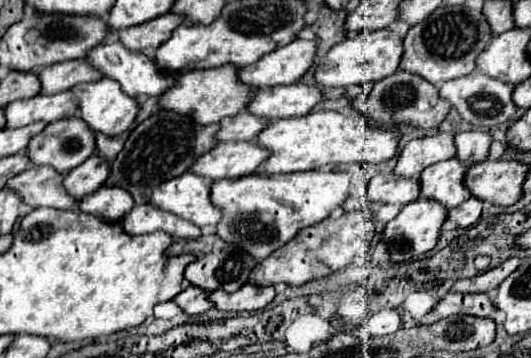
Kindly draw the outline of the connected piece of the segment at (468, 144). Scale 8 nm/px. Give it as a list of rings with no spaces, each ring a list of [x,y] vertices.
[[[460,132],[456,134],[456,148],[458,158],[466,160],[470,164],[482,162],[488,158],[488,150],[492,144],[492,136],[488,132]]]

